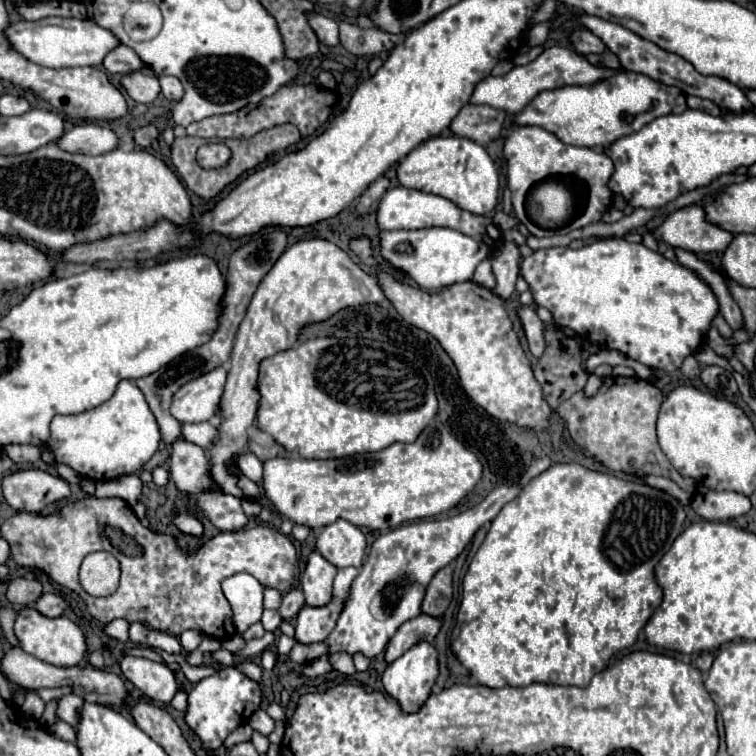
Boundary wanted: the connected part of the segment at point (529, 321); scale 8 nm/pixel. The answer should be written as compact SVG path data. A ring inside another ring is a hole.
M521 307L519 309L519 317L521 323L525 327L525 335L529 341L529 349L535 357L541 357L545 351L545 341L543 341L543 321L537 317L533 307Z

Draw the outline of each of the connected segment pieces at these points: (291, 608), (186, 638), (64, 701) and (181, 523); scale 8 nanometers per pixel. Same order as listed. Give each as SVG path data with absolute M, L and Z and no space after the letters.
M291 589L291 591L287 591L287 593L283 595L279 613L281 613L283 619L291 619L291 617L295 617L303 607L305 607L303 591L301 591L301 589Z
M189 629L189 631L185 631L185 633L179 635L179 643L181 643L181 647L183 647L185 653L195 651L199 647L201 639L203 639L203 635L199 631L193 631L193 629Z
M75 693L63 695L57 699L57 719L69 723L69 725L77 725L79 721L79 707L83 705L83 699Z
M185 511L179 513L179 515L175 517L175 525L177 525L181 531L189 533L189 535L201 535L201 533L203 533L203 525L201 525L201 521L199 521L197 517L185 513Z

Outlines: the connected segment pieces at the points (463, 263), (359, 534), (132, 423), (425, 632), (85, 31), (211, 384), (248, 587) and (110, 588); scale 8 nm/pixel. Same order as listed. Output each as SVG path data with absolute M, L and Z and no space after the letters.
M431 227L417 231L381 231L381 255L405 275L409 275L419 287L437 291L453 283L469 281L475 267L491 255L491 249L455 229Z
M345 519L323 527L317 537L317 551L335 567L361 567L365 555L365 535L359 527Z
M123 379L109 401L79 415L55 415L47 447L59 463L69 465L81 477L103 481L137 473L153 457L159 441L155 415L147 407L141 389L131 379Z
M421 613L419 617L403 623L387 645L387 651L385 651L387 663L401 657L409 647L413 647L419 641L431 643L435 639L435 635L439 633L439 629L441 629L441 619L439 617L427 617L427 613Z
M63 17L13 23L7 29L7 39L11 41L13 49L17 49L29 61L51 69L81 67L81 65L99 67L103 63L103 57L111 53L111 49L121 45L121 41L115 37L115 33L111 33L111 29L103 29L95 25L91 19L83 21L83 19L63 19Z
M217 367L189 383L185 383L171 403L171 415L179 423L201 423L209 421L217 409L225 385L225 369Z
M249 573L231 575L221 583L221 589L231 605L233 623L239 633L243 633L249 625L261 621L263 585L255 577L251 577Z
M95 551L81 563L81 585L89 595L111 595L119 585L119 561L107 551Z

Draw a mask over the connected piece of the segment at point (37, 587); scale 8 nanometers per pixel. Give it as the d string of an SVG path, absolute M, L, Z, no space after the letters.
M13 579L7 587L7 599L15 605L33 605L41 597L41 583L35 579Z

